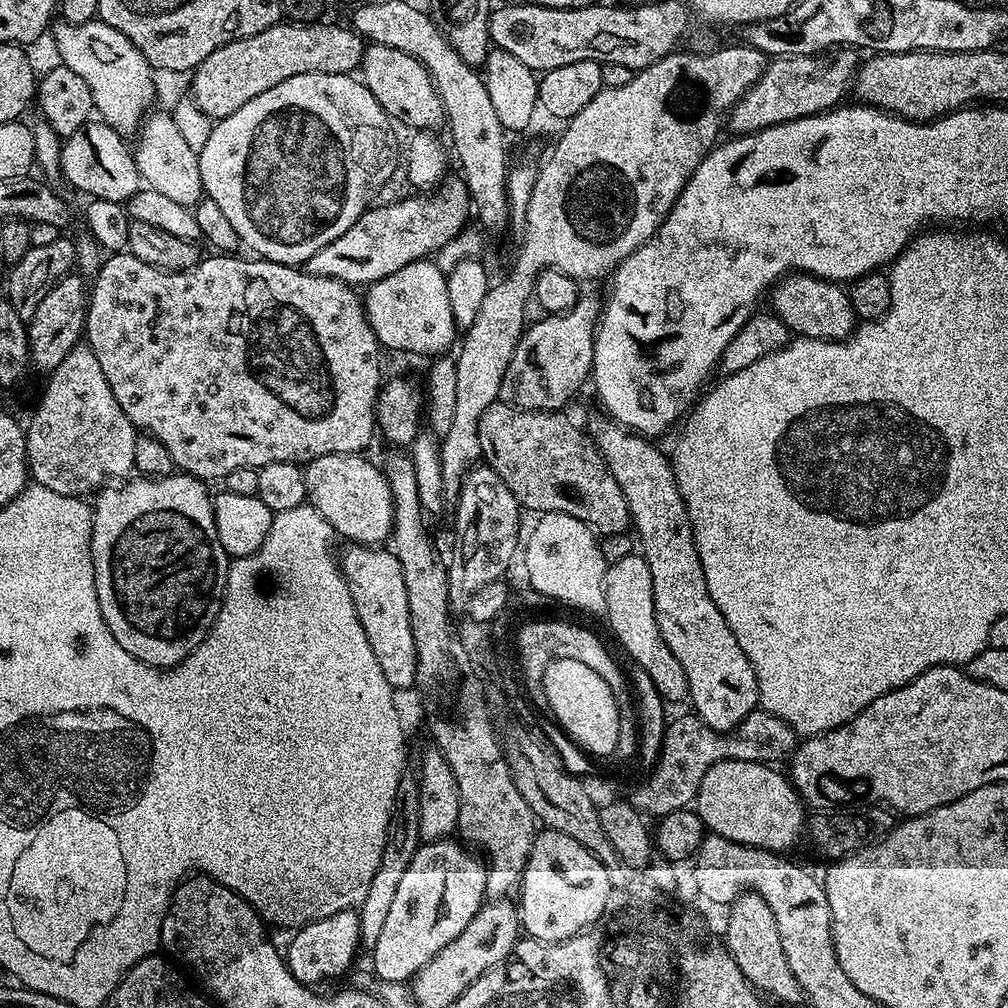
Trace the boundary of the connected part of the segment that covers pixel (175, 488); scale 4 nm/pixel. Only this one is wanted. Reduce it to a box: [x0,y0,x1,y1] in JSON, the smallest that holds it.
[91,474,230,668]

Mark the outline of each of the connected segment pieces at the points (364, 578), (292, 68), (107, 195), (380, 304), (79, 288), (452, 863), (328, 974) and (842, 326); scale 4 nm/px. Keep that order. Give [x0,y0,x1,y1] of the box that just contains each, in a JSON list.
[[338,542,416,690],[191,22,364,121],[60,118,142,202],[363,258,458,358],[26,275,90,374],[370,839,487,983],[286,910,362,986],[770,274,858,340]]

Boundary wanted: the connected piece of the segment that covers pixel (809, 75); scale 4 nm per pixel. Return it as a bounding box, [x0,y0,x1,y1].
[726,48,860,134]

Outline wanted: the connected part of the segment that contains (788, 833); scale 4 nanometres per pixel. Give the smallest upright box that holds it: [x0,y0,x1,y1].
[694,760,806,854]

